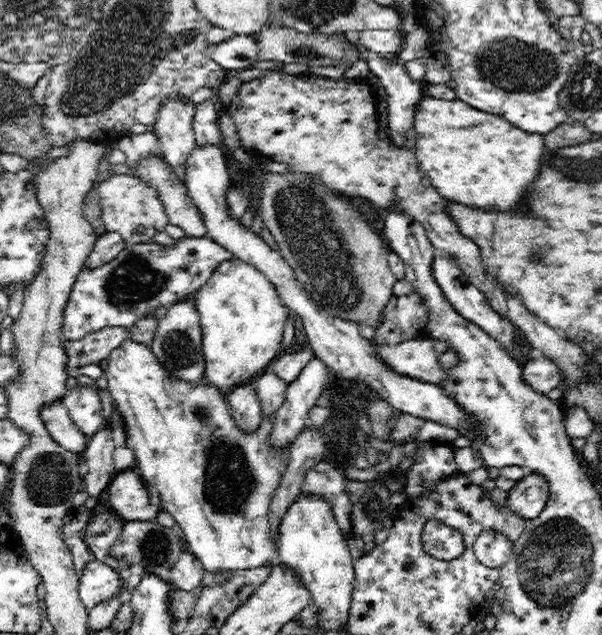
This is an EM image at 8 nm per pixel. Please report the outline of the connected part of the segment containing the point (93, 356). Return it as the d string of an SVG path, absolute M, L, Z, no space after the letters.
M105 327L100 331L88 334L79 341L65 343L66 354L69 355L69 365L97 364L108 358L113 349L129 337L129 329L125 327Z

